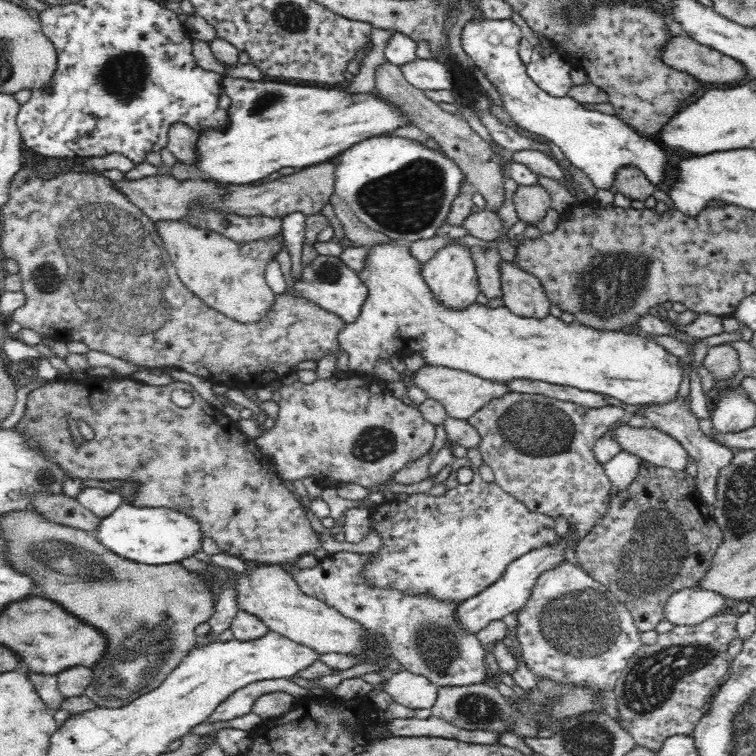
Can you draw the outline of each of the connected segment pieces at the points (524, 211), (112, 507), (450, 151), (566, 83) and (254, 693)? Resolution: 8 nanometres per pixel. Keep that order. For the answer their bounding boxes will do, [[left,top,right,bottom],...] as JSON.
[[513,185,551,227],[75,487,123,518],[375,63,504,211],[523,52,573,98],[207,679,308,722]]

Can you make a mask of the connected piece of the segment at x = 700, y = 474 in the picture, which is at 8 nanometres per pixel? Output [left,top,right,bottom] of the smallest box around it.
[637,396,735,510]

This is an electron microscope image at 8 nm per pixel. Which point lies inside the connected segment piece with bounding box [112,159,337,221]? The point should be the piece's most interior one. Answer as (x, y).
(162, 197)

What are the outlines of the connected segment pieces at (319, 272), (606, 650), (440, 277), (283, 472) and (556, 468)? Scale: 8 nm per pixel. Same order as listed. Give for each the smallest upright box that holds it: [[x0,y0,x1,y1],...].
[[293,255,366,324],[517,560,643,690],[421,242,481,309],[255,377,435,488],[467,391,628,541]]

